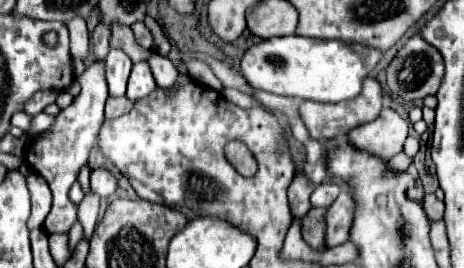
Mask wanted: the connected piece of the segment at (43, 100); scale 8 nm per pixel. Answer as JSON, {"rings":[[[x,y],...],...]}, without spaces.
{"rings":[[[39,91],[33,99],[29,99],[29,101],[25,103],[25,113],[29,113],[29,115],[41,113],[47,105],[55,103],[57,95],[59,95],[59,93],[55,93],[55,91]]]}

